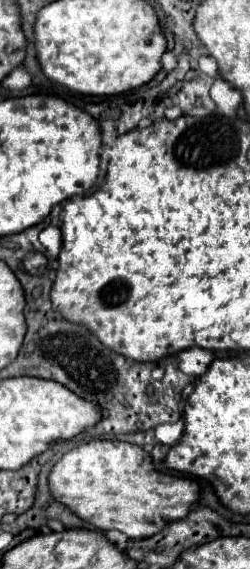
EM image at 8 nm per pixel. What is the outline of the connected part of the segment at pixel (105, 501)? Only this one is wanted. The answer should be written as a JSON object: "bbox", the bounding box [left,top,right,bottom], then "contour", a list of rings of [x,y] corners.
{"bbox":[48,441,198,539],"contour":[[[90,441],[68,451],[52,467],[48,487],[78,519],[98,531],[122,531],[128,539],[146,539],[160,533],[166,523],[186,517],[190,505],[198,499],[196,481],[158,473],[142,447],[122,441]]]}

